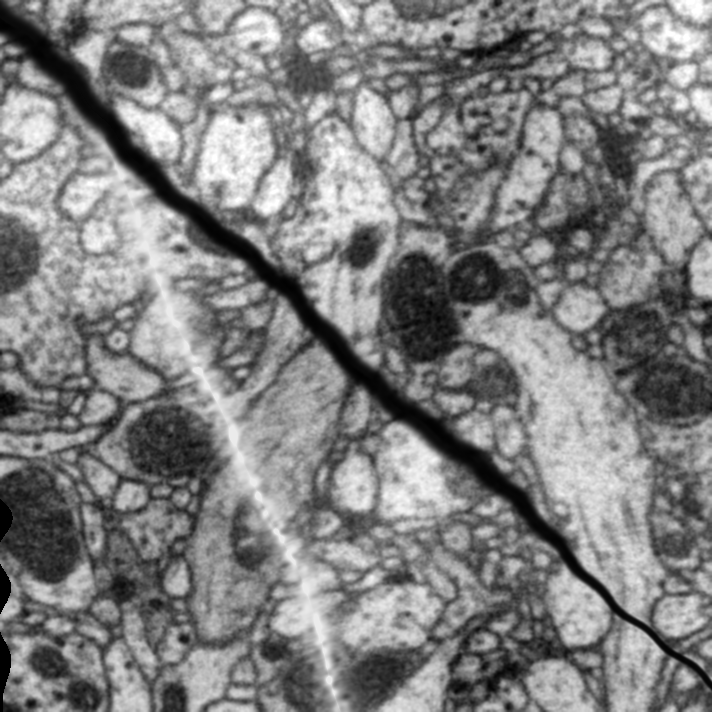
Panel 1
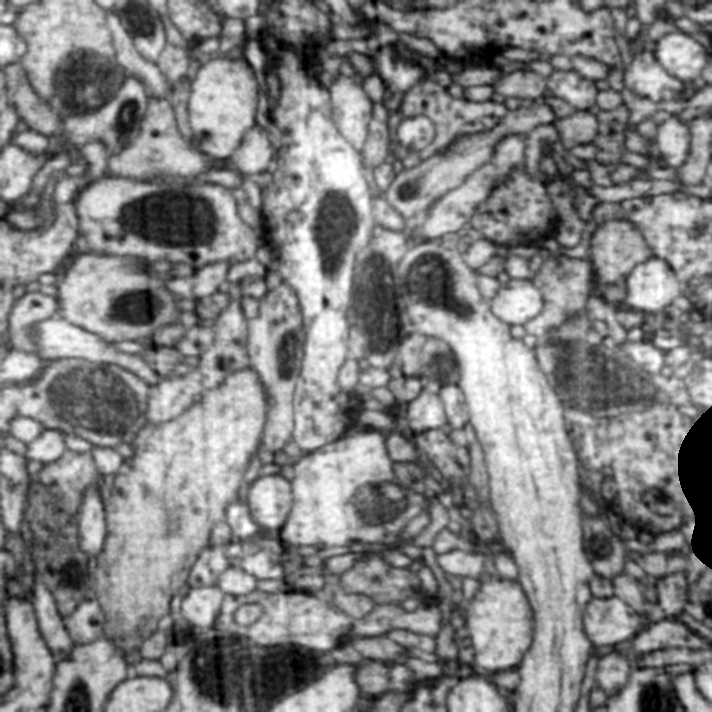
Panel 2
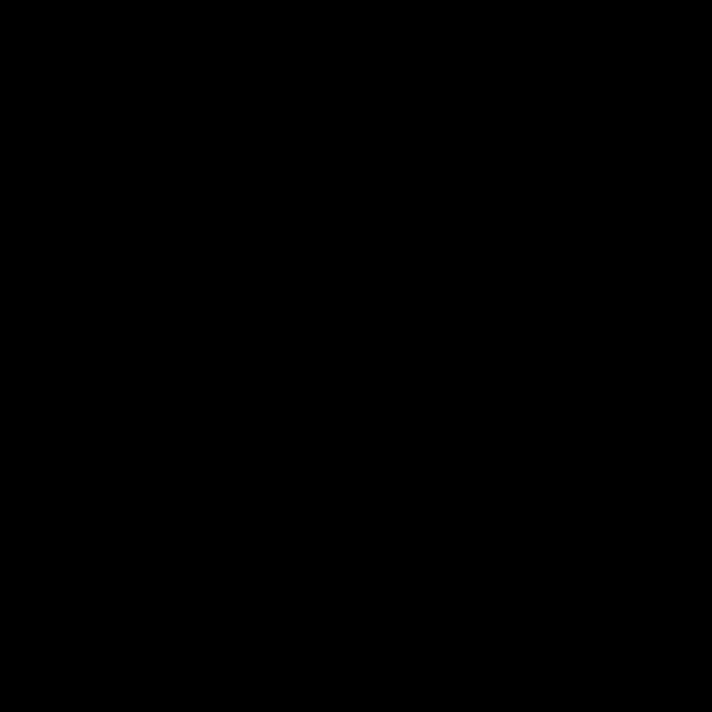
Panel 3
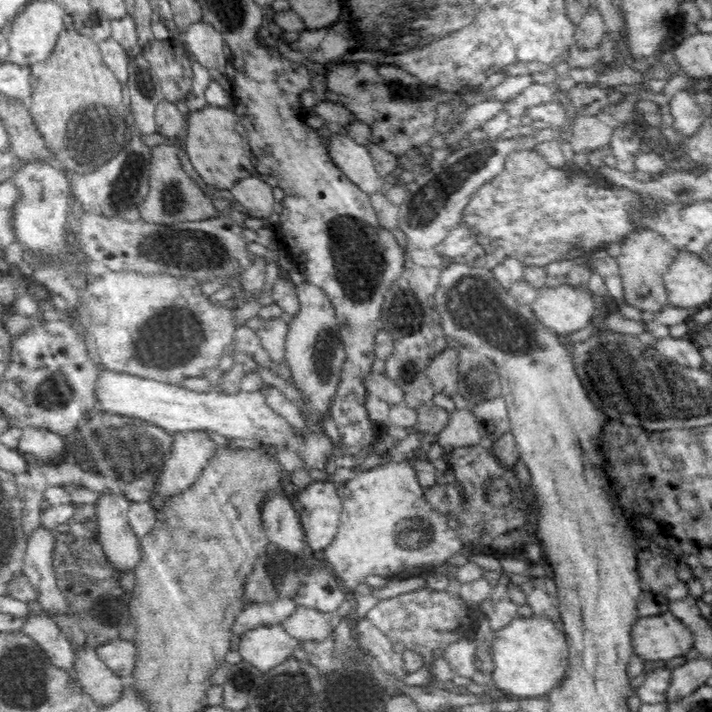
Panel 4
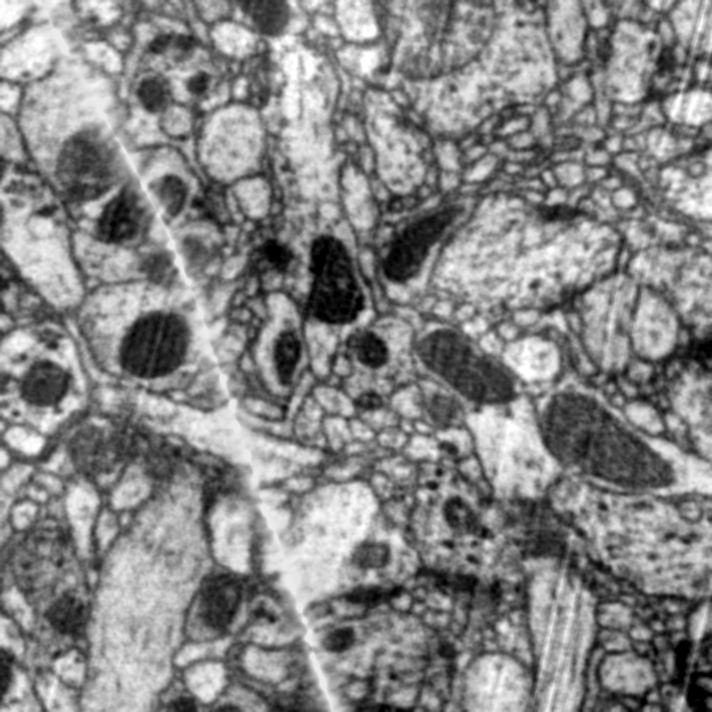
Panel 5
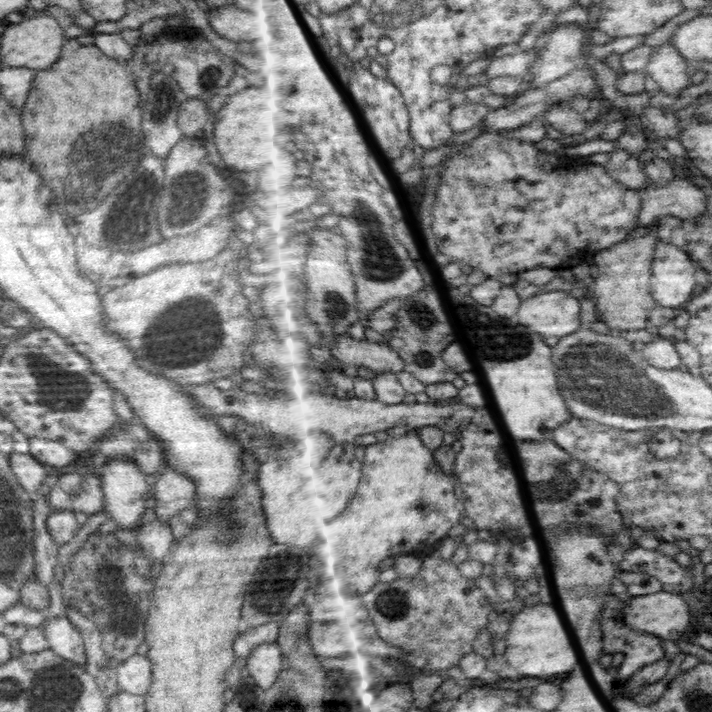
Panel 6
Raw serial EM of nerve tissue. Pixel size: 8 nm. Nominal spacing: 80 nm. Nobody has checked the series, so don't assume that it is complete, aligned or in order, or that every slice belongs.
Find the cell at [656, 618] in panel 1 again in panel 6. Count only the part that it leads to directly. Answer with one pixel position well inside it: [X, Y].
[665, 615]

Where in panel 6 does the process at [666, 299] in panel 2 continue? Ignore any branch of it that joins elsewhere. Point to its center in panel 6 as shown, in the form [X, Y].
[674, 280]

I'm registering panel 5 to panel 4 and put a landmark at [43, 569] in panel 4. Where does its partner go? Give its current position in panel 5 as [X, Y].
[11, 571]

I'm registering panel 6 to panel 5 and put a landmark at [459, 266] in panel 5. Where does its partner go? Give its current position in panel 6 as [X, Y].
[463, 229]

